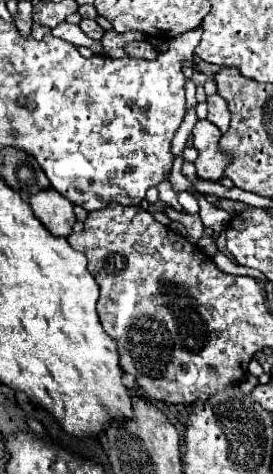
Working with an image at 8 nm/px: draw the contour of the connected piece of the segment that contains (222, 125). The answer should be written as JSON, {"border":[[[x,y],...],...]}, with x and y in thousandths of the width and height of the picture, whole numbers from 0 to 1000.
{"border":[[[784,196],[784,200],[762,200],[755,217],[762,217],[762,247],[755,251],[769,259],[784,259],[813,281],[828,281],[835,259],[842,259],[842,243],[835,243],[835,226],[828,226],[821,209],[799,196]]]}

